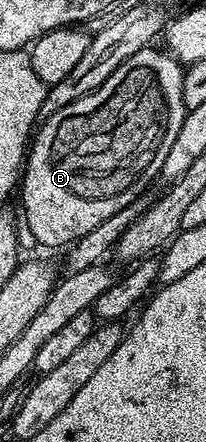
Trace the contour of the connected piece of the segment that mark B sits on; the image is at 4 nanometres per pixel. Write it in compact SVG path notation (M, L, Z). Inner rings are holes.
M149 45L138 53L134 53L134 57L122 61L122 65L118 65L118 69L114 69L114 73L110 73L110 77L106 77L106 81L102 81L102 85L98 89L94 89L86 97L66 105L66 109L58 109L58 113L54 113L49 119L45 119L39 124L26 151L26 166L22 171L22 188L19 190L18 196L20 195L21 201L24 202L23 222L30 229L30 233L34 233L36 242L41 248L44 246L64 249L77 243L79 239L86 237L86 233L90 233L90 229L102 225L102 221L106 221L106 217L114 217L114 213L118 213L118 209L126 209L126 205L130 205L139 195L143 195L149 190L147 187L152 182L157 182L162 165L166 161L166 153L170 153L170 145L174 145L174 137L178 137L178 129L182 129L186 108L182 97L184 67L179 61L173 59L167 50L155 51L154 48L155 46Z

